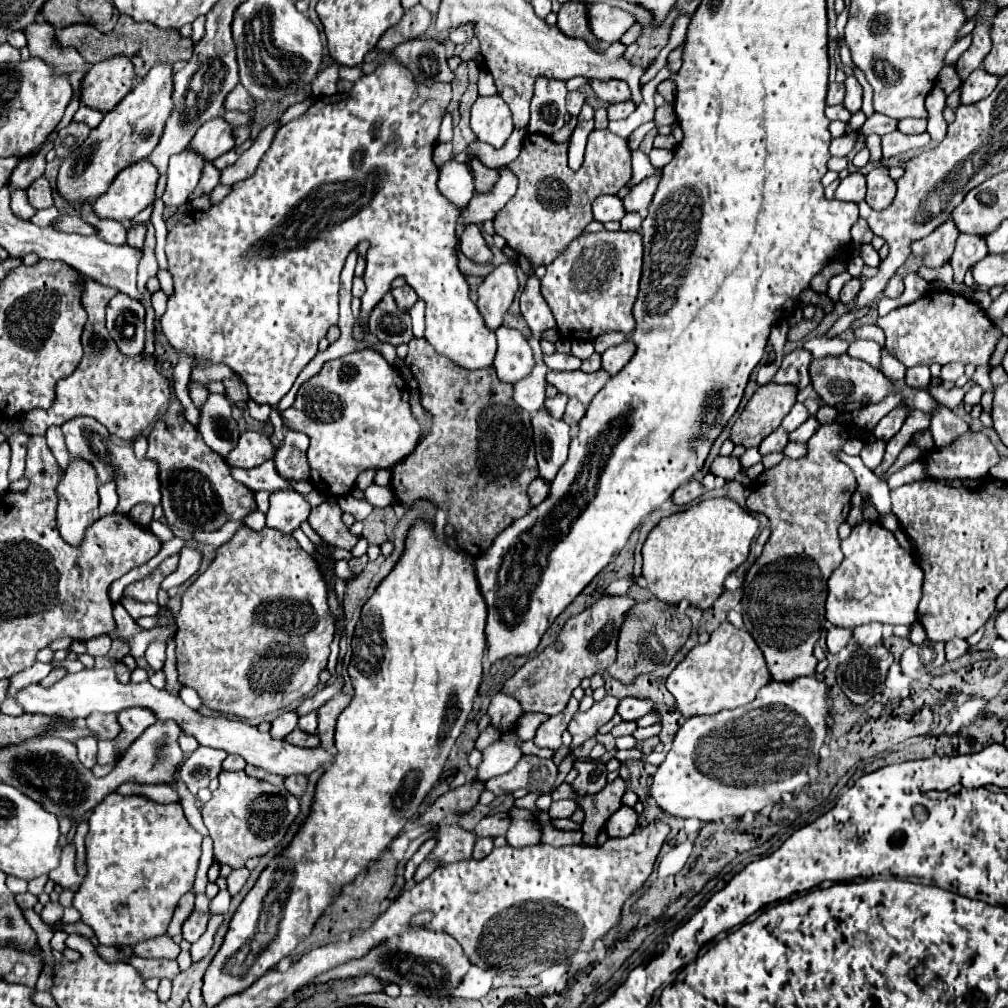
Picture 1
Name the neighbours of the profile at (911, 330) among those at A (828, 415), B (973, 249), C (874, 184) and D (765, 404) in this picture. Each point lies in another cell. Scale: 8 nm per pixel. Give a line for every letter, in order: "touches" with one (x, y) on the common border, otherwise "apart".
A: apart
B: touches (952, 291)
C: apart
D: apart

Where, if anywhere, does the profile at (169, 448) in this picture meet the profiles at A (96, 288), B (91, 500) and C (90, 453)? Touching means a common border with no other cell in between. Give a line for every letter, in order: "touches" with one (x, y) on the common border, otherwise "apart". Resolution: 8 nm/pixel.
A: touches (166, 408)
B: apart
C: touches (158, 476)

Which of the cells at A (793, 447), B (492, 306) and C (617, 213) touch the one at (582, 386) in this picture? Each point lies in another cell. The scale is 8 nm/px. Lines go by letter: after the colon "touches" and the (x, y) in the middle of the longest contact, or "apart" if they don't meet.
A: apart
B: apart
C: apart

